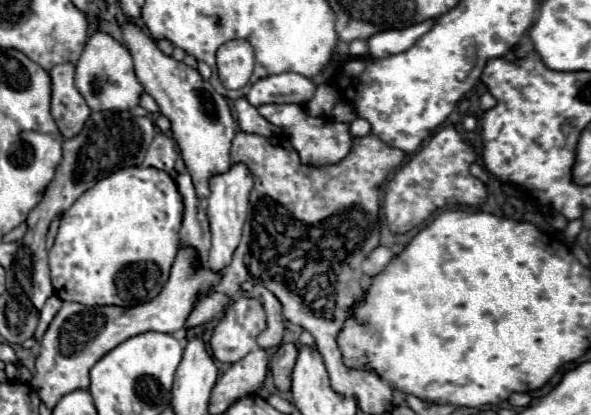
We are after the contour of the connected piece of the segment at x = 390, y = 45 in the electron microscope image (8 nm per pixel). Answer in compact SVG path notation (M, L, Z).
M427 19L423 23L417 23L417 25L405 27L405 29L381 31L367 39L369 55L373 59L381 59L381 57L387 57L393 53L407 51L409 47L413 47L413 43L417 43L417 39L421 39L421 35L425 35L433 27L433 23L437 23L437 19Z

